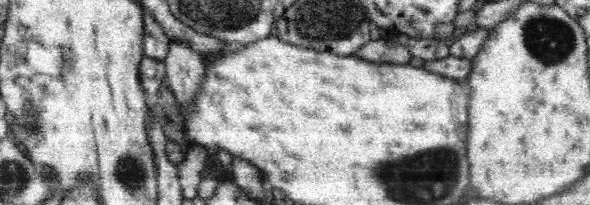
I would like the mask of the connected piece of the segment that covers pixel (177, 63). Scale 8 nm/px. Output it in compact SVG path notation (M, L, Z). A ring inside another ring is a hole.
M173 41L169 43L170 50L164 60L166 80L183 112L185 104L201 89L206 61L196 50L193 52L186 42Z

